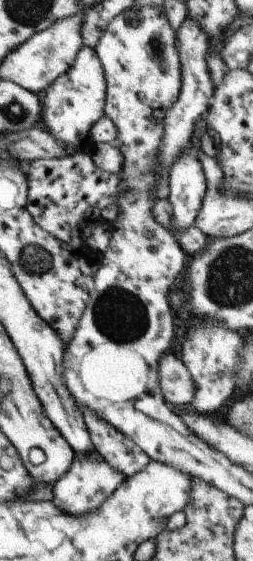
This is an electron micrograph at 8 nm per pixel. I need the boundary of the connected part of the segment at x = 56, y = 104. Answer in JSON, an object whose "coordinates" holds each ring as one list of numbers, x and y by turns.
{"coordinates":[[82,45,76,53,71,67,62,76,52,81,51,85,44,91,45,96,41,100,42,112,39,121,41,123,40,127,47,130,53,137,56,137,65,145,68,145,72,149,72,153,89,153,94,147,94,144,89,142,88,131,91,125,104,115,105,90,106,81,104,80,102,65,96,56,96,51,94,48]]}

